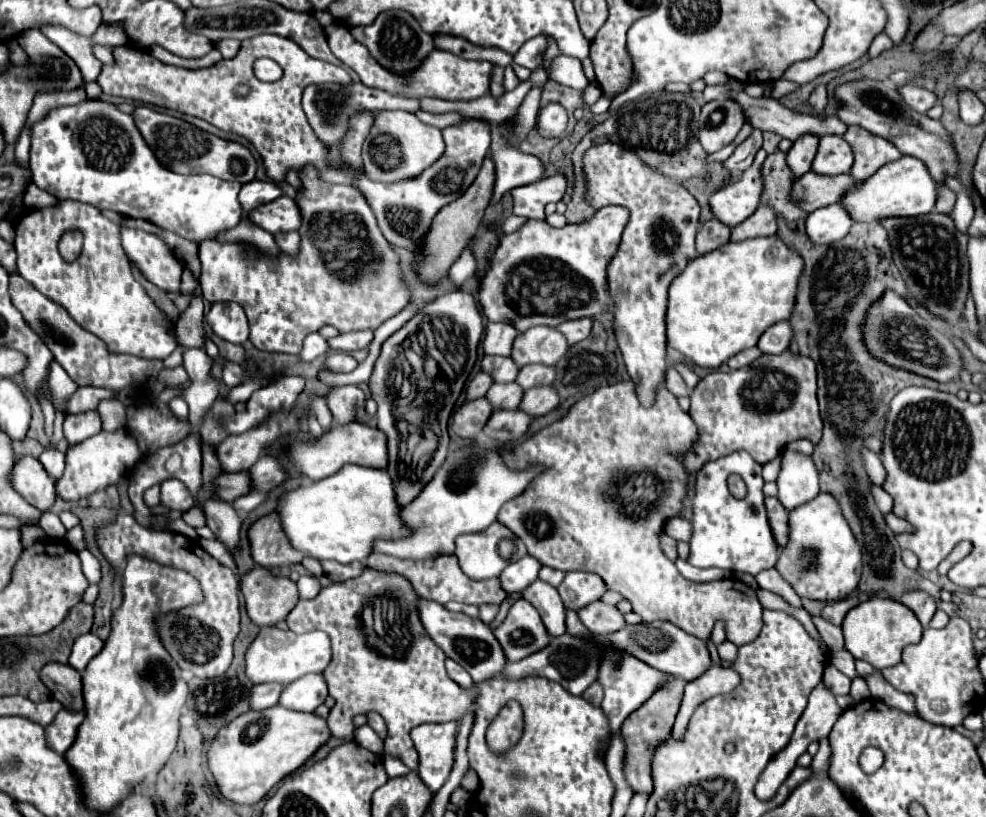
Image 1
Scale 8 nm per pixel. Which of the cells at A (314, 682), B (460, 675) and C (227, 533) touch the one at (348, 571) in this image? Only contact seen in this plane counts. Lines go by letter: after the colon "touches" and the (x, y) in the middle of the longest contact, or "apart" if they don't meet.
A: apart
B: apart
C: apart

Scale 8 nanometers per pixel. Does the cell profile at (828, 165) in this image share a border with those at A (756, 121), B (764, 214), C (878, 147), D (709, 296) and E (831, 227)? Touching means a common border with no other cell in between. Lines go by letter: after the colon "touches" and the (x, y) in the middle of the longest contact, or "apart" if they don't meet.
A: touches (832, 134)
B: apart
C: touches (852, 152)
D: apart
E: apart

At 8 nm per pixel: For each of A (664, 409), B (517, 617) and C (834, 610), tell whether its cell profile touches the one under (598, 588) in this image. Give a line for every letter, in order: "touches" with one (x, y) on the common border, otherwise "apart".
A: touches (591, 572)
B: apart
C: apart

